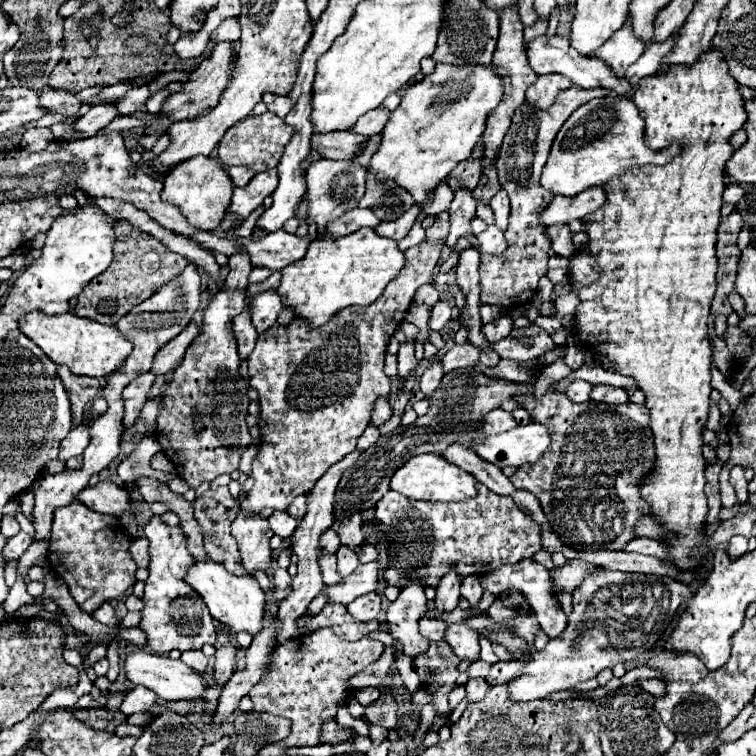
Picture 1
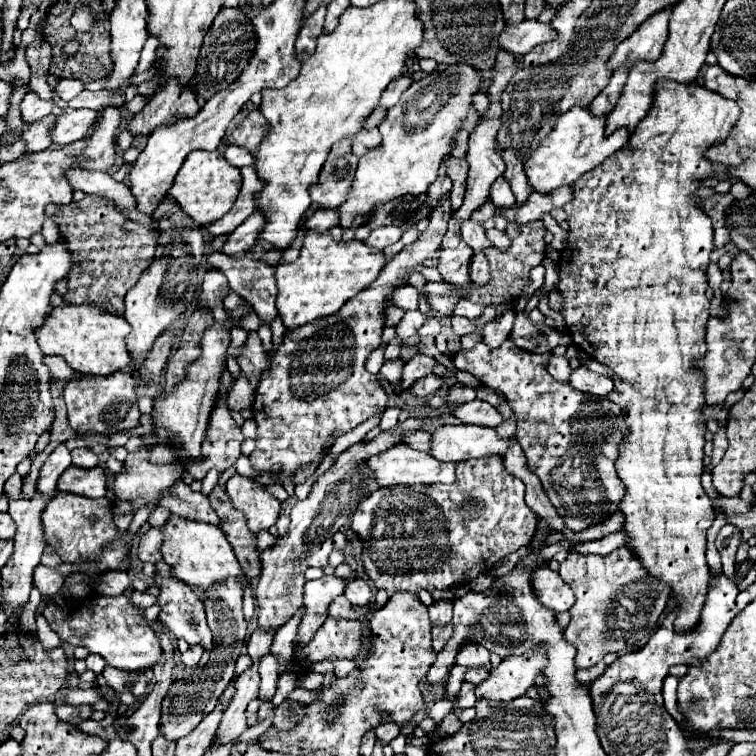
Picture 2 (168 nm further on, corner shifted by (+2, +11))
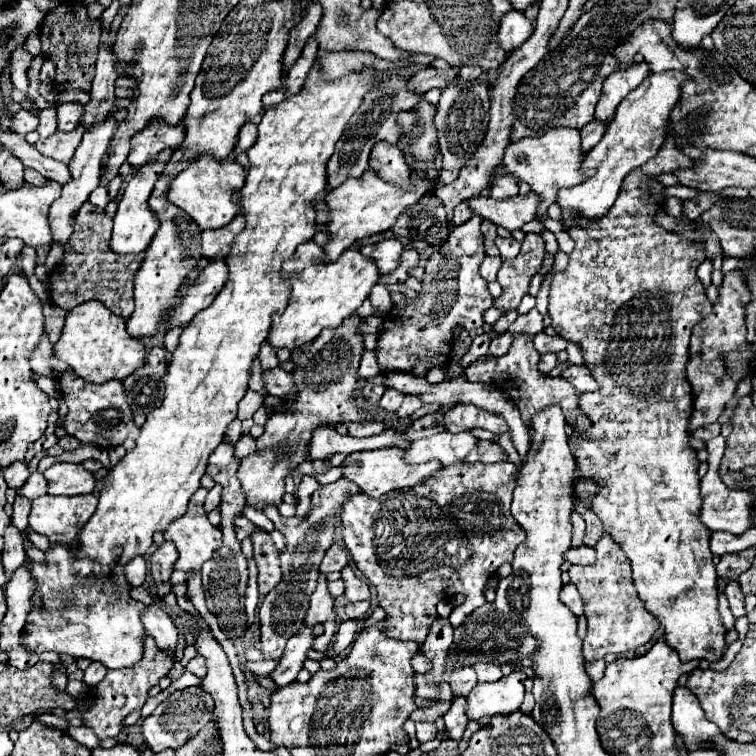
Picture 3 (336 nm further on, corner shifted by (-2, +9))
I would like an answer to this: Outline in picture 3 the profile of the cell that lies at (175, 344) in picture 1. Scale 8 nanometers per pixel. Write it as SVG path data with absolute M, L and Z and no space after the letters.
M153 347L147 357L143 367L139 367L135 373L131 373L125 381L125 397L131 407L131 411L137 413L151 413L153 409L161 407L163 403L163 373L167 371L167 359L165 359L165 349Z

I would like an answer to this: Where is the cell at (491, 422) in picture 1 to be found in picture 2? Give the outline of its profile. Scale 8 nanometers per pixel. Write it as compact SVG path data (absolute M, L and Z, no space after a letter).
M471 401L465 405L459 405L455 409L455 417L461 423L475 423L475 425L501 425L503 423L503 415L497 407L489 405L487 401Z

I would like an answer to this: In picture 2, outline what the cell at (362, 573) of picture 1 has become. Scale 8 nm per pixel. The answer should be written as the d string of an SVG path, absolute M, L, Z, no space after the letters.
M323 575L321 579L315 581L307 581L305 583L305 615L299 623L299 631L297 631L297 645L303 645L303 641L311 641L311 637L315 635L315 629L319 629L319 625L323 625L323 621L327 619L327 605L345 593L349 579L341 579L335 575Z

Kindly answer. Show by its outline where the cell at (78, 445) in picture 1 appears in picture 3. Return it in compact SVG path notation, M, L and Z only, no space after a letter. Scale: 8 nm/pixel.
M31 473L27 483L17 491L17 495L25 499L37 499L45 493L47 493L47 479L43 479L41 473Z

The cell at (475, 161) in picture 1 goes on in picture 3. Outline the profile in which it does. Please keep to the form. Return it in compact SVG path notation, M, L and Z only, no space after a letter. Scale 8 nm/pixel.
M461 201L455 209L453 209L453 219L451 219L451 225L463 225L471 219L471 209L467 207L465 201Z

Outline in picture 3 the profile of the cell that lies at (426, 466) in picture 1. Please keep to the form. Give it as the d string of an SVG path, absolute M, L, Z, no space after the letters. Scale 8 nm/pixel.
M385 447L385 449L375 449L375 451L361 451L361 453L351 453L343 461L343 477L353 481L361 493L369 495L371 499L379 499L381 495L405 487L413 487L425 479L429 479L441 463L427 461L423 465L407 465L403 463L403 451L397 447Z

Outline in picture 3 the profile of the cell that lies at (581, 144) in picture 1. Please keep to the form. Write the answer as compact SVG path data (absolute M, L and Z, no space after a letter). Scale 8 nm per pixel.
M557 127L557 129L543 133L541 137L525 137L525 139L519 139L519 141L513 141L507 145L505 167L511 175L529 183L531 191L541 197L537 212L541 219L548 218L547 207L551 203L555 203L557 191L561 187L575 187L575 185L583 183L583 179L585 179L583 171L581 171L583 153L579 151L579 139L581 139L579 131L567 129L567 127Z

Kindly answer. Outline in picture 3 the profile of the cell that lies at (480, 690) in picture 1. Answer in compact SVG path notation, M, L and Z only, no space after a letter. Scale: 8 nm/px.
M455 697L455 703L451 705L449 713L443 717L447 733L449 733L449 739L461 741L461 737L465 733L467 715L463 715L463 707L467 707L467 699L465 697Z

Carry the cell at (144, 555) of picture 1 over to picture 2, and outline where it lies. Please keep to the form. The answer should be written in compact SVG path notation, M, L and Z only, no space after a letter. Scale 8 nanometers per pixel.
M149 527L139 539L139 547L137 547L139 559L141 561L151 561L151 563L159 561L161 559L161 553L159 553L161 543L163 543L161 531L157 527Z

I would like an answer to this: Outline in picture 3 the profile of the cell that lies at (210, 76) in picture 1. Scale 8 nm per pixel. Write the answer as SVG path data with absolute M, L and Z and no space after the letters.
M149 123L135 139L131 139L131 151L127 163L135 169L141 169L145 163L155 161L157 155L165 149L177 149L183 141L183 127L167 127L165 123Z

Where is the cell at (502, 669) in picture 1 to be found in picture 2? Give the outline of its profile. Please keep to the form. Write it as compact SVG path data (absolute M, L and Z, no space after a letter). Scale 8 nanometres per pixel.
M473 667L473 669L469 669L467 673L465 673L465 681L469 681L469 683L473 683L473 685L481 685L487 677L489 677L489 669L485 669L485 667Z

